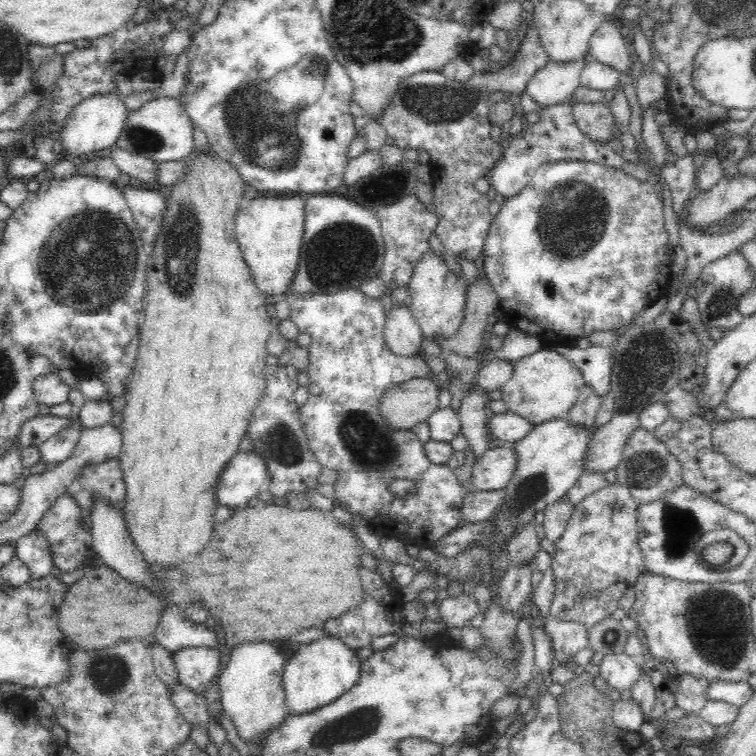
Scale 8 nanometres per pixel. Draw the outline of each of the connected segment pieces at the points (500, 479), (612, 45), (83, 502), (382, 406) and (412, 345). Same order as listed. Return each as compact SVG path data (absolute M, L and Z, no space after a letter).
M514 443L489 448L475 458L470 482L477 491L501 490L511 479L516 468Z
M606 18L592 33L589 40L588 55L591 60L614 67L618 72L630 70L634 54L620 33L620 21Z
M118 457L86 465L66 487L65 493L76 501L83 526L90 526L90 510L96 500L105 500L116 510L126 504L126 483Z
M416 378L392 388L379 400L379 413L392 428L406 430L426 421L439 409L439 384Z
M406 305L394 306L387 312L384 332L386 346L396 356L419 356L422 353L422 331Z

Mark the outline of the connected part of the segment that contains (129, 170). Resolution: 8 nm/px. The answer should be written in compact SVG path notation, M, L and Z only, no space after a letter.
M114 145L107 151L107 156L114 161L123 178L131 182L146 182L148 188L159 190L161 184L156 181L156 162Z

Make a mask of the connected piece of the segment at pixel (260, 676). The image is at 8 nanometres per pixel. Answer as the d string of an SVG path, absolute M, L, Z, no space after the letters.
M245 643L232 650L230 661L218 678L222 709L234 722L239 737L247 743L275 729L287 715L282 684L284 666L286 658L272 643Z

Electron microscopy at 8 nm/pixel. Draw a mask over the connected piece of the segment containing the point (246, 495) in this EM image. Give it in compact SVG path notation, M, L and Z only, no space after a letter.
M242 448L227 462L213 488L217 505L235 510L246 507L250 498L264 496L269 480L264 459Z

